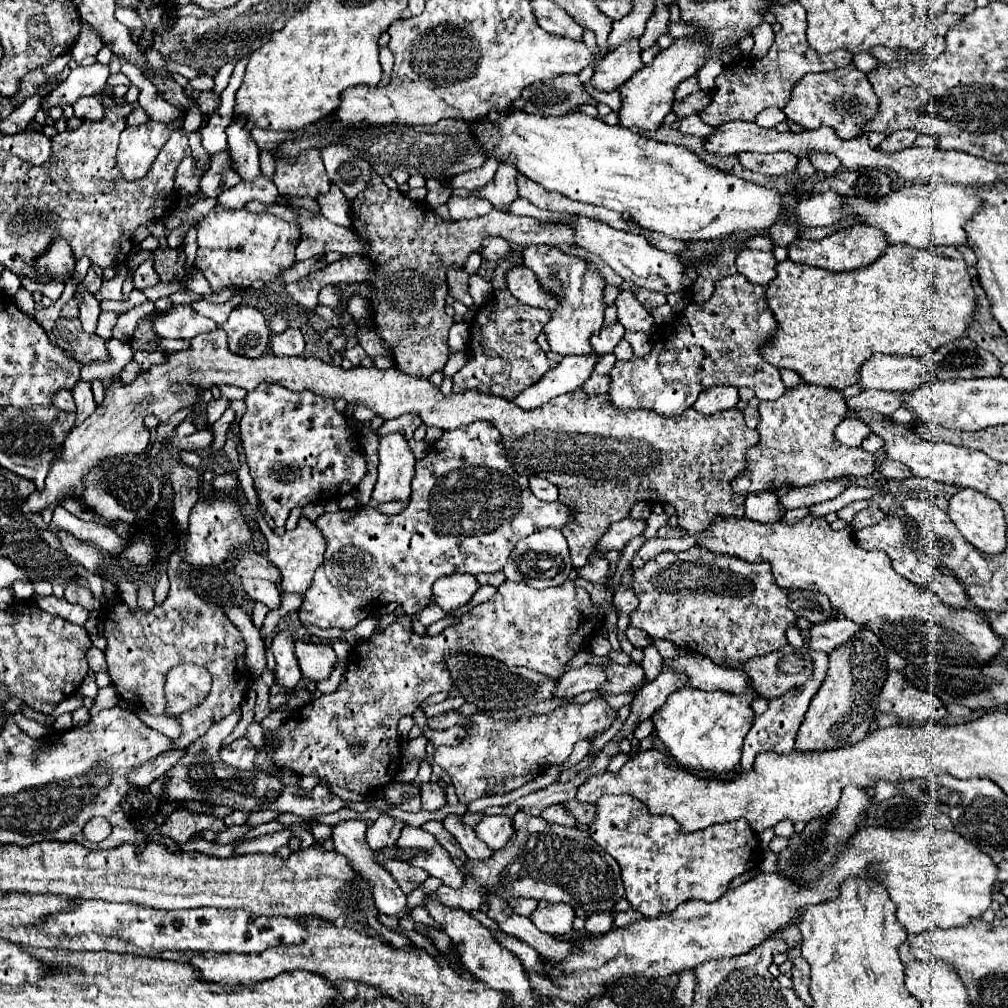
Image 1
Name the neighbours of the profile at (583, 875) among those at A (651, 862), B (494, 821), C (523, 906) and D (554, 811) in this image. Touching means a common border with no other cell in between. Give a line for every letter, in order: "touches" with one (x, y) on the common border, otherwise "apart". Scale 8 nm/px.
A: touches (610, 856)
B: touches (510, 835)
C: touches (524, 897)
D: touches (557, 822)

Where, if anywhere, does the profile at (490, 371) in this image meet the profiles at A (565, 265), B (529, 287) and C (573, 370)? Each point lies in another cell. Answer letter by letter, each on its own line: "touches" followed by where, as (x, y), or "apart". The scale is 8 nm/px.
A: touches (547, 322)
B: touches (524, 303)
C: touches (534, 383)

